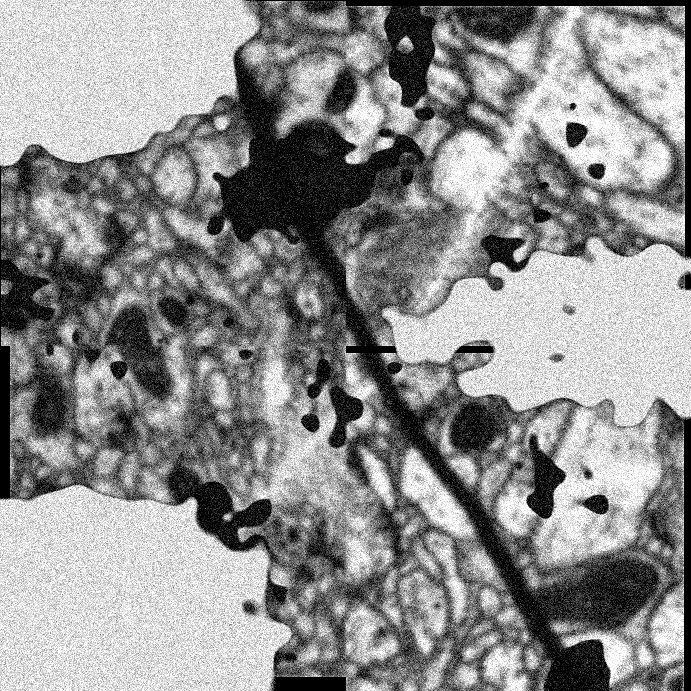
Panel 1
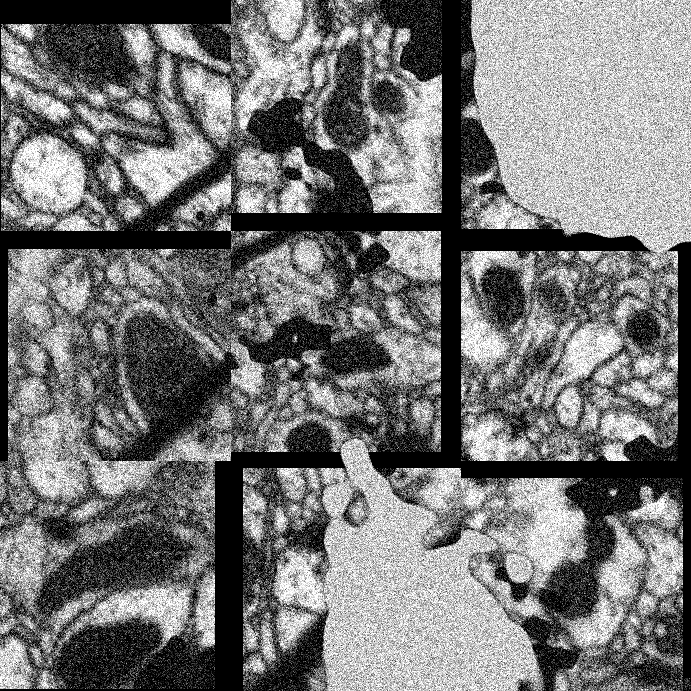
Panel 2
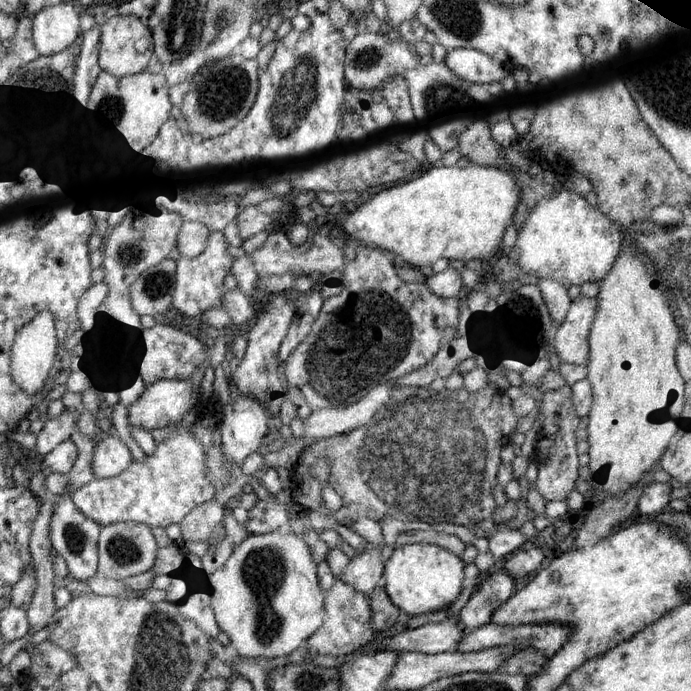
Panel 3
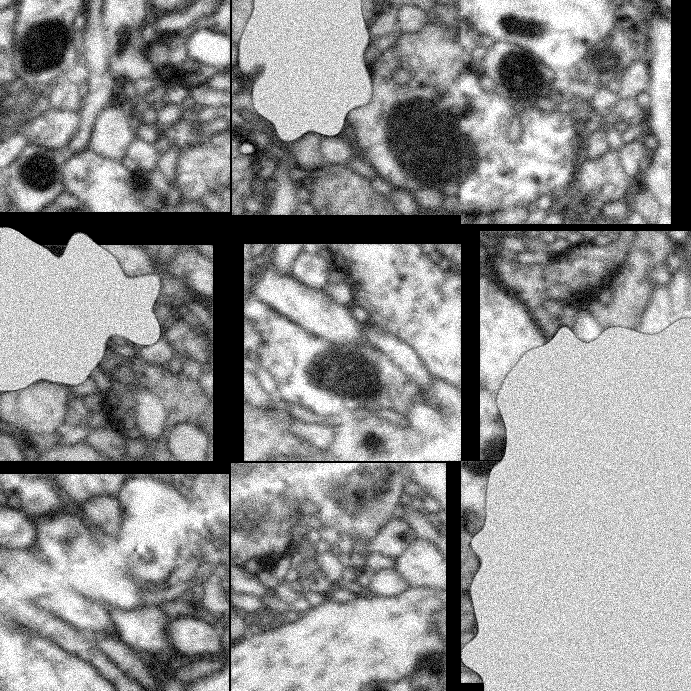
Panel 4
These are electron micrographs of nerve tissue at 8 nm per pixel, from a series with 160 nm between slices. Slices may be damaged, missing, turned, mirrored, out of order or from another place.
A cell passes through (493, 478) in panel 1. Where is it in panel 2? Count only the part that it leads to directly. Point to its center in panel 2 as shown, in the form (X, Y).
(23, 500)

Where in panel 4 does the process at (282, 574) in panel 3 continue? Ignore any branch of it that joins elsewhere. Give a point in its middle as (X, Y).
(36, 404)

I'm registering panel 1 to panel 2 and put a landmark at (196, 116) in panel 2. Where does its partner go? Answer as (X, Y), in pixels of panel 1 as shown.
(630, 79)

